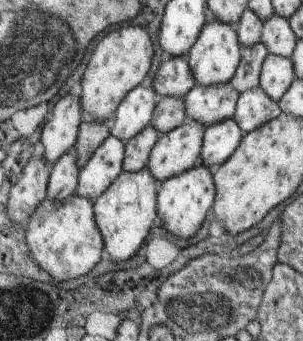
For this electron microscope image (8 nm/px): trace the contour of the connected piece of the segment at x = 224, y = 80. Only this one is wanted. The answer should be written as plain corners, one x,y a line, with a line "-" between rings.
211,18
207,27
203,29
198,44
189,55
191,69
194,69
195,79
197,79
197,86
215,87
215,85
231,83
237,77
241,57
242,45
239,45
237,26

